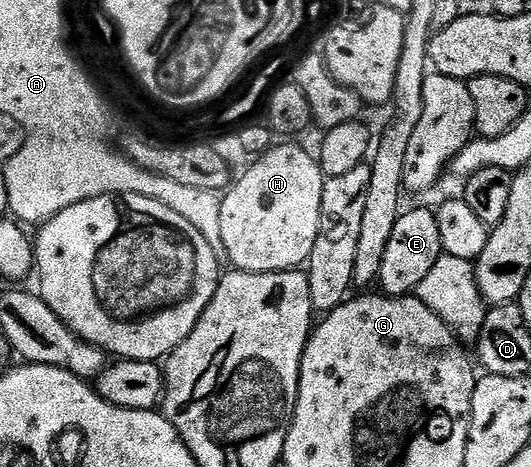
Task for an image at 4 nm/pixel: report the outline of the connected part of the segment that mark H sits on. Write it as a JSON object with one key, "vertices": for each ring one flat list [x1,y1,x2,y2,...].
{"vertices":[[277,142,268,152,261,153,252,161,253,164,241,177,234,179,224,193,221,202,221,229,223,230,223,246,225,256,230,260,232,267,238,272,287,272,297,270,308,261,311,250,315,246,315,238,319,234,319,218,321,217,321,207,323,206,323,186,327,177,321,173,321,165,318,157,313,156,305,148,300,148,297,142]]}

